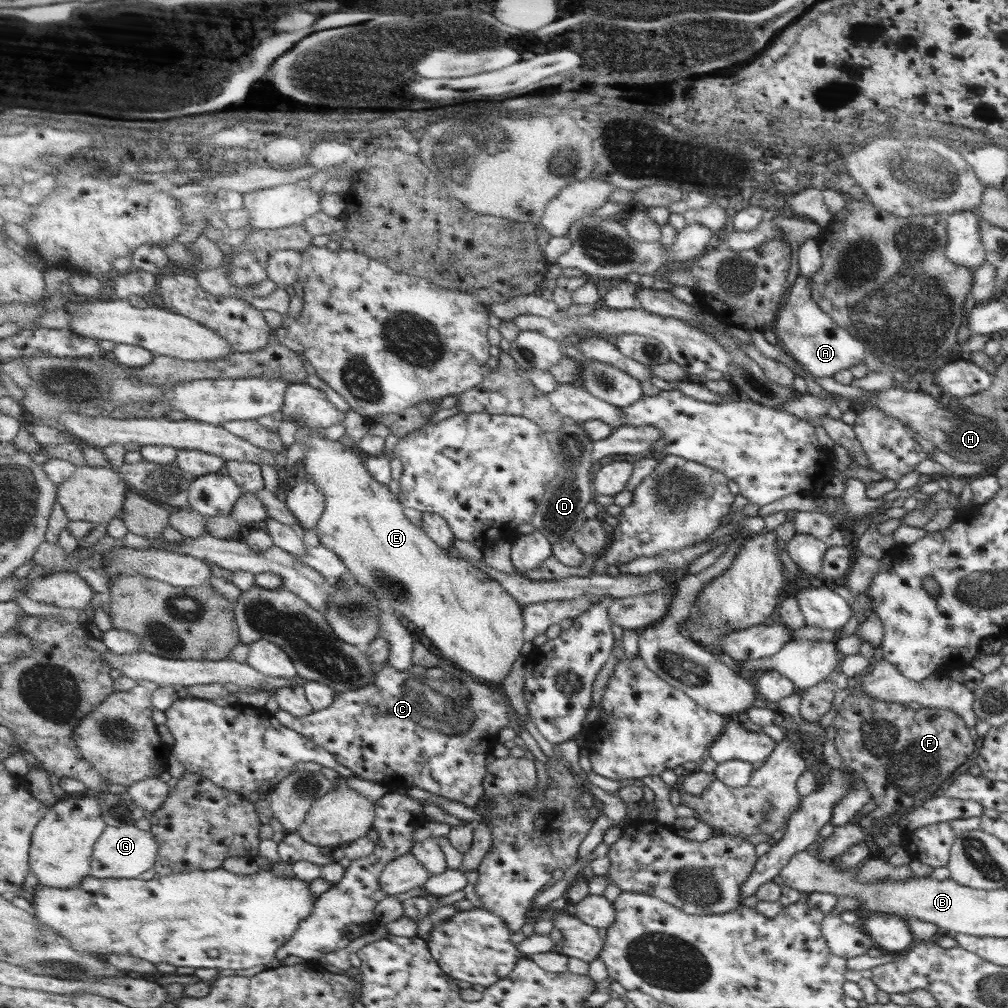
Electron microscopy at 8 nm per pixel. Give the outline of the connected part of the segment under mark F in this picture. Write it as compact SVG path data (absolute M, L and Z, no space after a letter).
M852 693L842 702L833 720L836 728L834 747L842 757L842 764L852 768L866 784L878 807L870 815L886 822L886 826L893 820L886 818L902 808L916 808L926 800L934 797L934 793L941 789L946 779L950 780L956 768L963 765L975 751L968 726L960 719L956 712L948 708L921 707L918 710L905 708L904 704L886 702L874 699L862 693Z

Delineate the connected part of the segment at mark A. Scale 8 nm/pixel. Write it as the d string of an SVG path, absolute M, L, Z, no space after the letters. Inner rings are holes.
M798 276L796 282L788 288L782 300L773 326L779 344L787 351L801 367L810 372L812 377L835 377L842 369L850 367L864 360L866 348L844 328L837 326L812 299L810 277Z

